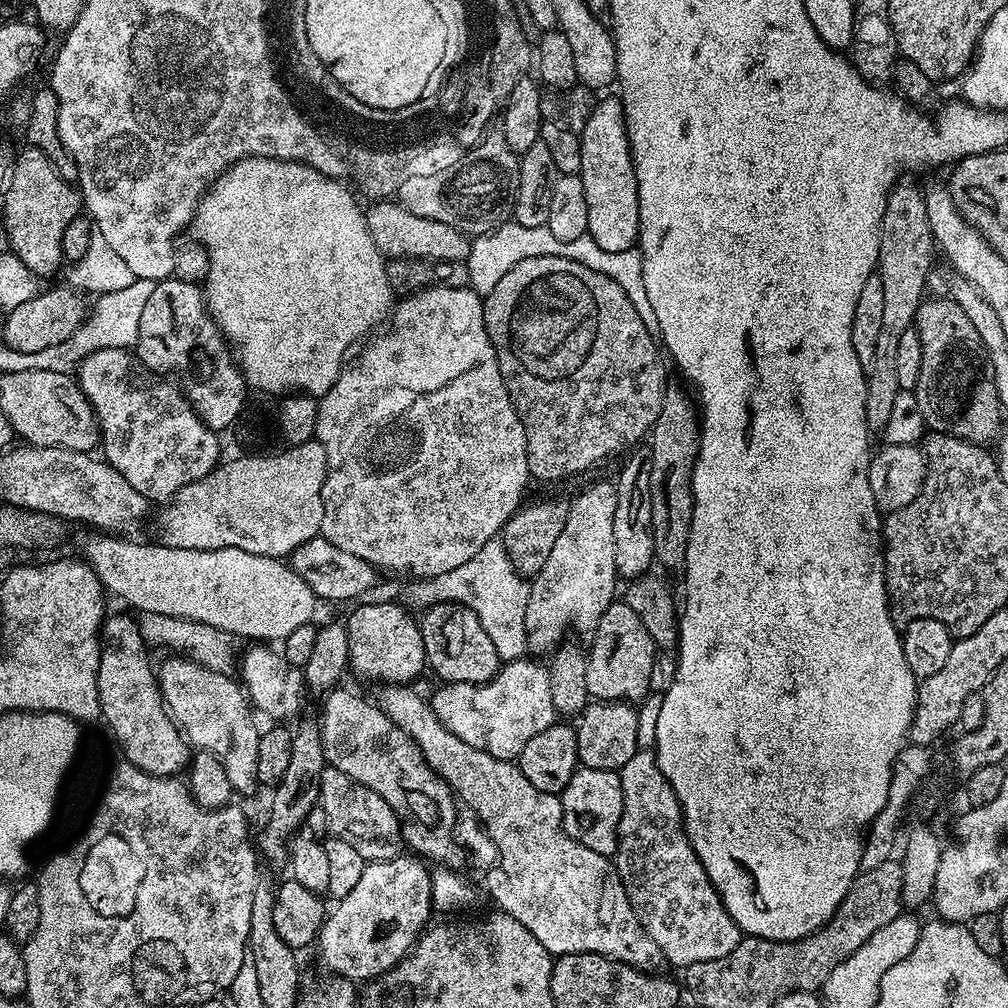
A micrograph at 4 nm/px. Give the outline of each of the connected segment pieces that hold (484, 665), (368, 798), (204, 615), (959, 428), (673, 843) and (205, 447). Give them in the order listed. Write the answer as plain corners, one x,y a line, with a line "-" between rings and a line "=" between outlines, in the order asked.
432,602
428,609
424,612
424,617
419,617
418,623
420,626
420,633
422,634
422,646
424,647
424,659
426,661
427,667
432,668
434,675
440,679
440,682
444,684
485,684
487,680
492,680
497,672
500,671
502,667
502,661
500,655
496,650
494,650
494,642
490,642
490,634
486,634
486,630
482,630
482,622
478,622
478,618
472,613
468,608
462,607
460,604
450,604
447,602
=
351,780
348,790
344,790
344,796
320,798
318,812
324,815
324,824
328,827
327,835
354,846
354,850
358,850
358,854
362,854
366,862
394,860
401,855
400,820
382,797
358,782
=
116,534
92,535
94,536
90,537
84,544
84,553
82,553
84,563
90,565
94,570
94,574
99,578
105,593
112,595
113,592
118,599
125,600
130,607
136,608
135,611
137,613
149,612
150,614
173,616
175,620
202,622
206,626
214,626
214,630
227,632
233,638
245,636
246,639
252,640
248,642
283,642
285,638
294,634
294,630
307,628
313,623
312,615
316,612
318,597
310,590
310,586
306,586
306,582
302,582
302,578
298,578
298,574
294,574
294,570
283,559
274,556
263,556
262,554
246,554
246,550
238,550
237,548
223,548
222,550
182,550
181,548
172,548
163,542
155,542
156,544
135,544
134,541
128,540
132,538
121,538
=
951,298
925,299
914,327
922,342
922,370
918,370
915,394
918,410
932,432
945,432
972,444
988,446
1001,435
1000,395
992,380
992,363
986,346
966,318
966,310
=
638,750
626,766
618,769
622,782
622,818
616,832
614,870
620,875
622,886
628,895
630,906
644,927
644,932
658,946
658,950
670,965
687,966
694,962
710,962
714,958
726,958
742,939
740,927
730,918
726,906
720,901
716,887
710,882
706,870
694,854
684,829
684,815
678,798
662,770
658,770
656,753
=
100,349
89,356
86,356
78,365
78,388
83,392
84,397
88,400
88,405
92,408
92,413
96,415
96,422
100,426
100,444
104,453
103,459
106,463
116,470
118,474
122,474
122,478
126,478
126,482
130,482
130,486
134,486
134,490
138,490
138,494
142,494
149,502
167,502
175,496
178,490
182,490
182,486
186,486
190,482
198,482
202,478
206,478
206,474
210,474
216,469
216,465
221,463
220,456
220,439
221,437
212,429
206,427
198,418
198,414
192,409
192,403
185,398
183,391
171,379
165,378
163,375
151,372
145,364
140,363
131,351
122,349

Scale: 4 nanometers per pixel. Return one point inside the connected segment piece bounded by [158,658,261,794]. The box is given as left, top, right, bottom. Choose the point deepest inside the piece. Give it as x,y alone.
213,714

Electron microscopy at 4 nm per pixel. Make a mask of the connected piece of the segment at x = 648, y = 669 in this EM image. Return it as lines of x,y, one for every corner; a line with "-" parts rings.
614,602
598,618
598,626
590,634
592,645
587,645
586,690
596,702
639,702
649,693
650,678
655,670
656,644
651,640
650,630
626,603

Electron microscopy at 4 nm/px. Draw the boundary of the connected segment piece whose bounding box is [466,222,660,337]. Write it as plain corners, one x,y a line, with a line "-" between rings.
509,222
500,224
493,232
477,236
471,241
466,261
468,284
472,291
477,292
481,298
486,297
490,294
490,290
494,290
498,278
502,278
502,274
506,274
506,270
510,270
515,264
526,258
538,258
539,256
570,258
574,262
582,262
582,266
590,266
590,270
598,270
598,274
606,274
606,278
614,278
614,282
618,282
618,286
622,286
622,290
626,290
626,298
630,298
630,302
634,302
634,310
638,310
638,318
642,318
646,330
650,330
652,336
659,337
658,318
654,318
654,310
650,307
650,298
646,294
646,282
642,282
642,258
639,247
611,252
602,250
602,246
598,246
598,242
594,242
594,238
589,235
574,238
574,242
562,242
558,238
554,238
554,234
550,234
547,226
527,228
521,224

